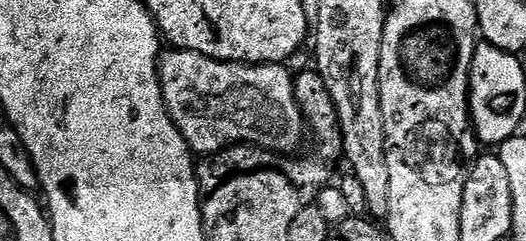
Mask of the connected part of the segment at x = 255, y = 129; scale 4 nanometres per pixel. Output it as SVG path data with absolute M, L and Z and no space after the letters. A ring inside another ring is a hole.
M173 49L160 58L161 94L171 119L179 127L189 148L197 155L218 153L230 145L257 145L272 153L293 155L307 137L307 122L293 90L294 74L279 65L247 65L236 61L216 61L186 49Z

